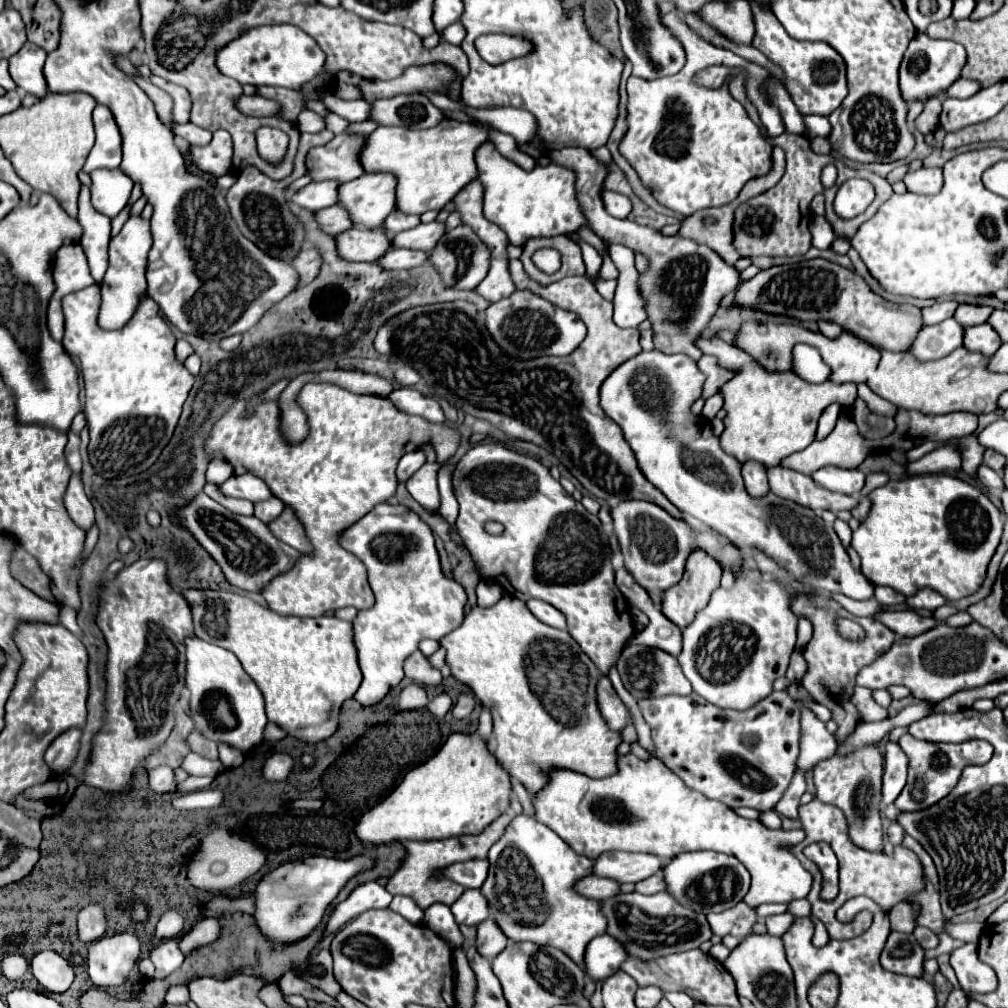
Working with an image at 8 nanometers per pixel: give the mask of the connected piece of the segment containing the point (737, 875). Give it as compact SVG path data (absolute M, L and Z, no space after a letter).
M695 851L681 853L675 859L667 861L663 867L663 879L667 883L667 891L687 909L695 909L695 913L719 913L731 909L747 895L751 885L749 871L745 865L725 853L717 851Z

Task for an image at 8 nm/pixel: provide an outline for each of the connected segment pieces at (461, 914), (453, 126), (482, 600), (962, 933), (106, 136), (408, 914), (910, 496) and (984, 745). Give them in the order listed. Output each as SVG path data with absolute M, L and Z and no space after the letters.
M467 889L453 905L451 911L459 925L479 925L487 919L487 899L479 889Z
M447 117L431 129L379 127L367 137L367 143L361 151L361 165L367 173L393 173L399 179L397 209L403 213L421 215L429 209L441 211L449 201L453 201L455 193L479 177L475 151L485 141L489 141L489 127Z
M481 579L477 585L477 603L479 607L491 607L505 595L503 587L497 581Z
M947 923L945 925L945 932L949 933L955 939L961 939L965 943L977 943L979 935L981 935L983 925L981 923Z
M97 105L93 111L95 123L95 145L85 161L83 171L91 173L95 169L115 169L121 165L121 133L115 123L113 113L105 105Z
M403 895L393 897L389 909L393 909L399 915L403 915L407 921L411 921L415 925L419 925L423 921L423 911L411 901L411 897L403 897Z
M913 475L905 479L889 479L887 485L875 489L871 495L873 507L869 517L853 533L853 549L861 557L861 573L873 583L897 583L889 585L895 591L911 597L921 587L931 587L947 597L947 601L963 599L975 593L987 573L987 565L999 545L1003 533L1003 521L999 509L989 501L985 493L957 477Z
M905 733L899 739L899 745L905 749L909 757L909 779L903 789L903 793L897 797L895 805L901 811L923 811L929 809L931 805L939 803L943 797L949 795L951 789L955 789L961 771L967 765L979 765L987 763L993 755L993 745L983 739L971 739L959 745L949 745L949 743L939 743L939 749L915 749L915 737Z

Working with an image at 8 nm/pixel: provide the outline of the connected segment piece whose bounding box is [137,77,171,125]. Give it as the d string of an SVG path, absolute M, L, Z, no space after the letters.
M137 79L137 85L151 97L151 101L155 103L155 109L157 109L157 115L163 123L171 125L171 97L167 93L163 93L161 89L157 89L155 85L151 85L147 79Z

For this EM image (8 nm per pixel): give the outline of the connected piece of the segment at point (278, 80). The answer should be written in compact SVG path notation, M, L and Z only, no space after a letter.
M271 25L255 27L227 43L217 53L215 63L223 75L251 85L279 85L287 89L301 89L305 83L325 75L325 53L317 41L295 25Z

